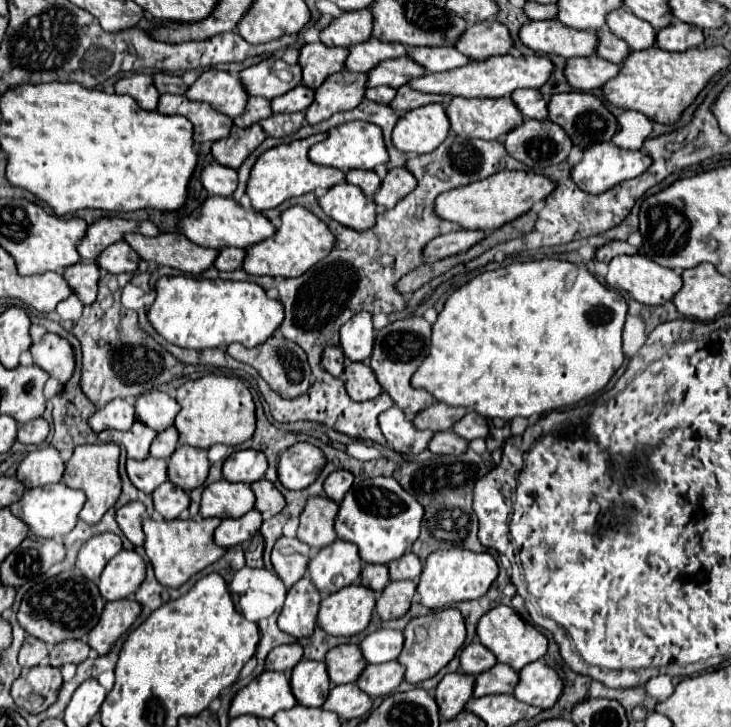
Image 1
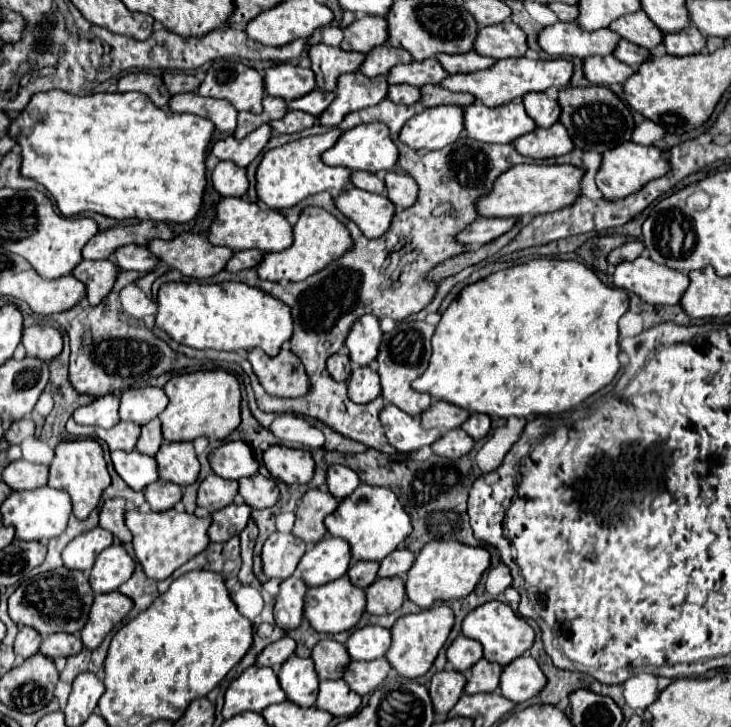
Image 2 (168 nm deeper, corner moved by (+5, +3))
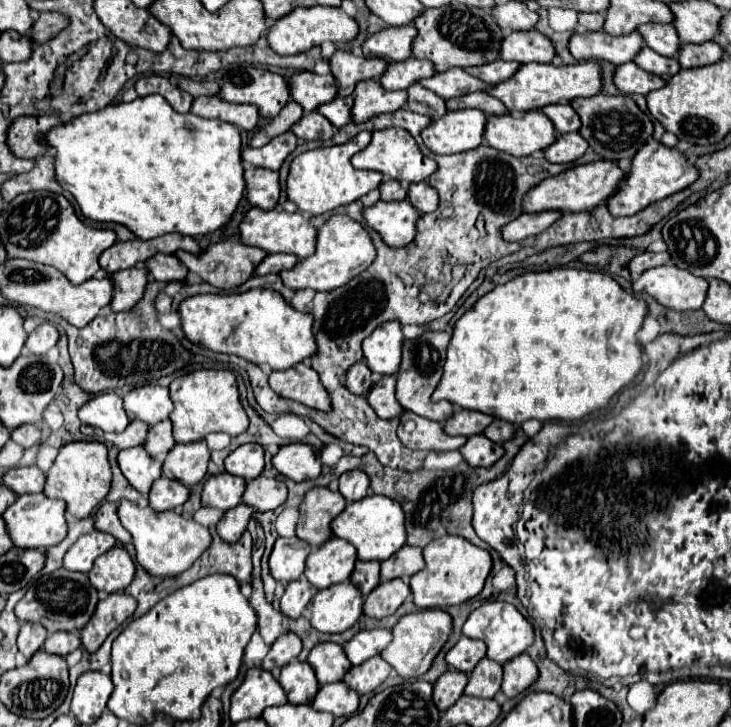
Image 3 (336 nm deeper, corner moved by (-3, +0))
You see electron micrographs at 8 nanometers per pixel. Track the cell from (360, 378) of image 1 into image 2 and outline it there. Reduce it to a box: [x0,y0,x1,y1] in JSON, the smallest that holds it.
[348,366,380,404]

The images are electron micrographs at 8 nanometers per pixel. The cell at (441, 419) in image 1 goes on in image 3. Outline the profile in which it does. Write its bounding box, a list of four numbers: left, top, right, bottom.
[444,409,494,437]

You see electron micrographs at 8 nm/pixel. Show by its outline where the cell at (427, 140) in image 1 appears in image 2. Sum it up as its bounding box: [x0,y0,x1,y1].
[400,106,462,150]

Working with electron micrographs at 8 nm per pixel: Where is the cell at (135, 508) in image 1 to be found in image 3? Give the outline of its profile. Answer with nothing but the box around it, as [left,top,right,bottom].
[94,503,130,545]

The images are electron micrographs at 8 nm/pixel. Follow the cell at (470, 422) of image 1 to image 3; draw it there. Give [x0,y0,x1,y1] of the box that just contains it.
[484,419,514,443]

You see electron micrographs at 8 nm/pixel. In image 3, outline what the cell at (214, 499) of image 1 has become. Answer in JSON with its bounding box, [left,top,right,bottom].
[202,473,246,511]

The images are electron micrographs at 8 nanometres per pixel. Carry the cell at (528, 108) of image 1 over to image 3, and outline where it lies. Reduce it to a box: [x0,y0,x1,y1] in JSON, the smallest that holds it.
[544,103,580,135]

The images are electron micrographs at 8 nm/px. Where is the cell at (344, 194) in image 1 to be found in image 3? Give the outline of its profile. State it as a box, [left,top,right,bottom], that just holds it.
[364,199,420,247]

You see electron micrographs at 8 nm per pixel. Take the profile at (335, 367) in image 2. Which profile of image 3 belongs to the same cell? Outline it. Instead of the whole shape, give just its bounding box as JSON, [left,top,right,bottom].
[346,361,374,395]

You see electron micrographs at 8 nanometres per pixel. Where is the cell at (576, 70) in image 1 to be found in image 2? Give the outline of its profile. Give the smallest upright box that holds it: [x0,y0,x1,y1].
[584,54,634,86]

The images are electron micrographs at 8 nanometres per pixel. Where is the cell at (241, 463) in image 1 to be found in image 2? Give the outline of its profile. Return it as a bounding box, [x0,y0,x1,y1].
[210,442,258,480]

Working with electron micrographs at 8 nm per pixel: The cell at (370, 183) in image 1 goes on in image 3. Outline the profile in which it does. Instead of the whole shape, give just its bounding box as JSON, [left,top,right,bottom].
[380,181,408,201]

